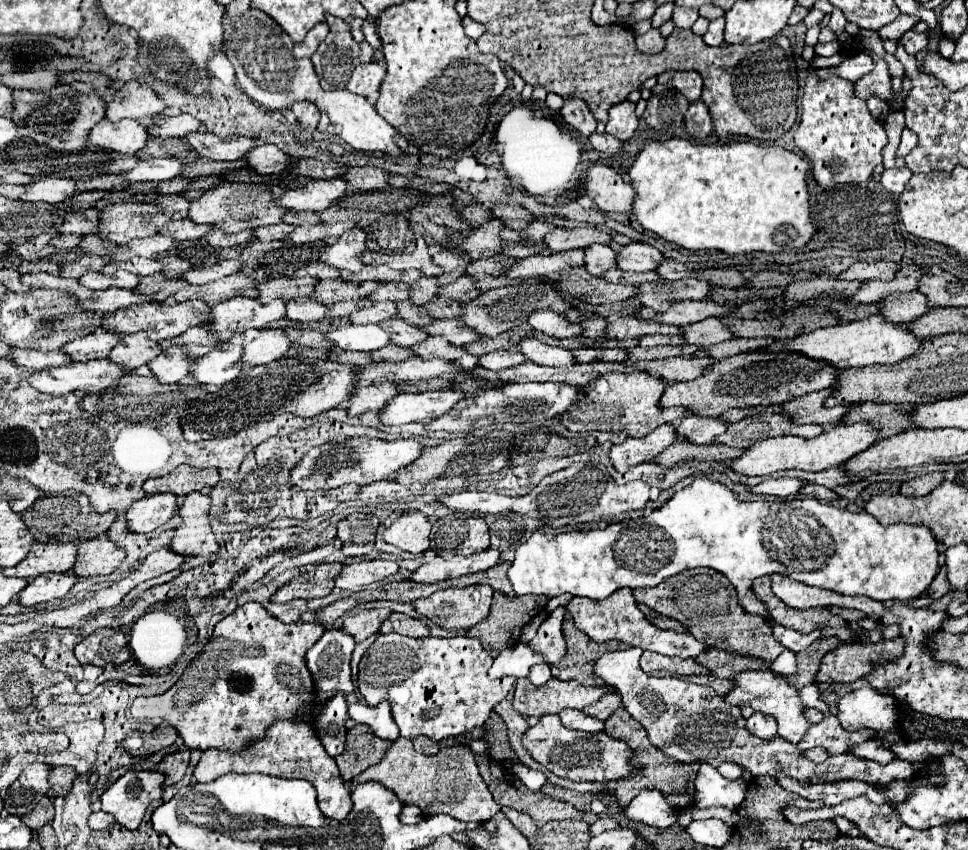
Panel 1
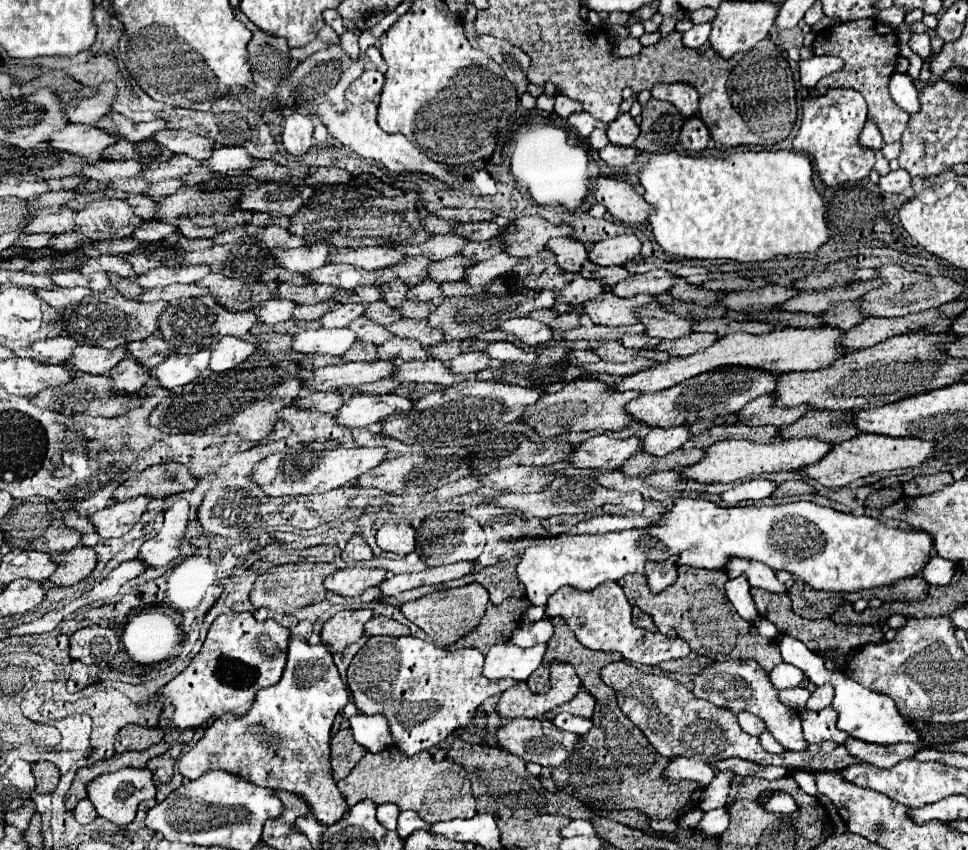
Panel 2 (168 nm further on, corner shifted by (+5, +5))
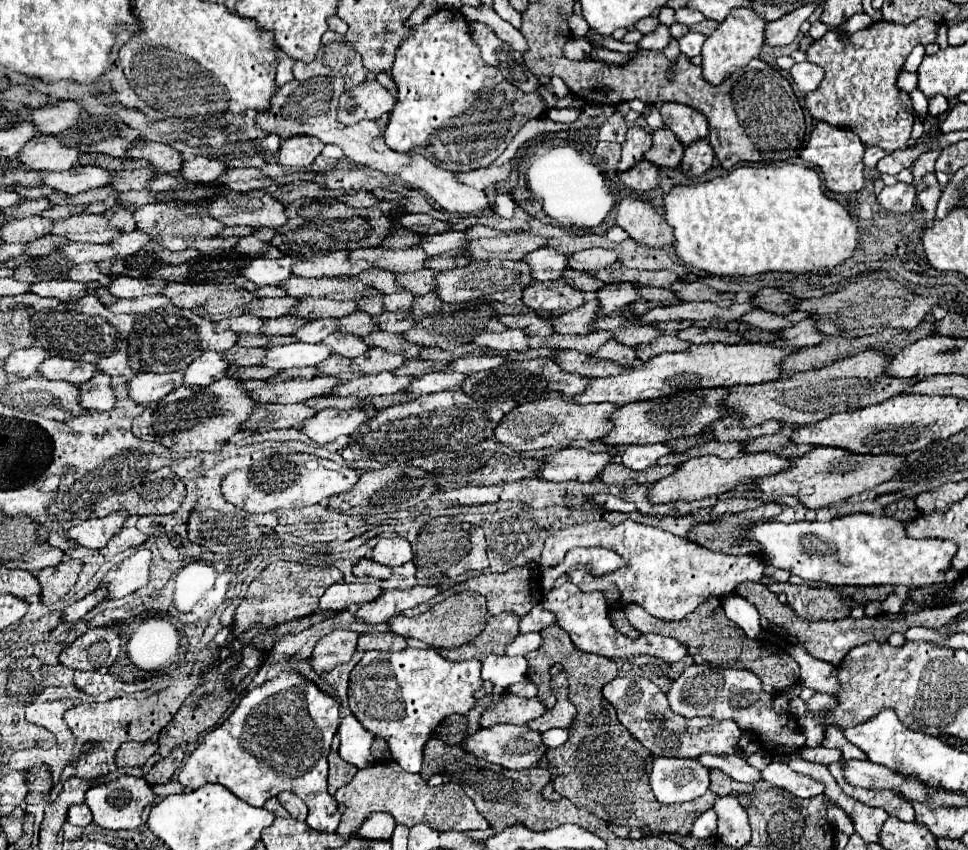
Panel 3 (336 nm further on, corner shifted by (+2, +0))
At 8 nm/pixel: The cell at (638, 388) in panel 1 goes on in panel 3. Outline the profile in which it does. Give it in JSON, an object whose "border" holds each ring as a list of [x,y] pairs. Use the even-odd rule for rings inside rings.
{"border":[[[549,396],[533,404],[519,404],[509,412],[495,428],[495,440],[511,444],[515,450],[539,450],[549,446],[569,446],[573,440],[597,440],[605,438],[613,430],[611,414],[615,404],[575,404],[569,396]]]}

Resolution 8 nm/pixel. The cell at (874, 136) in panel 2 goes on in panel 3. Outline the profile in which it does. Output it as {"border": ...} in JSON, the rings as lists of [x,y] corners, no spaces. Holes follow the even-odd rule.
{"border":[[[867,146],[867,150],[865,150],[865,166],[875,168],[877,162],[879,162],[883,156],[885,156],[885,150],[881,150],[881,148],[877,148],[877,146]]]}

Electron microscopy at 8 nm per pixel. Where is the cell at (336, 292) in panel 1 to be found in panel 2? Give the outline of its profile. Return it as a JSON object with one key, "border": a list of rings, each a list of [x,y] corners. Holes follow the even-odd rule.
{"border":[[[278,285],[276,287],[276,299],[288,299],[294,301],[296,305],[310,305],[310,303],[320,303],[320,301],[328,301],[332,297],[332,293],[336,291],[336,287],[328,287],[328,285]]]}

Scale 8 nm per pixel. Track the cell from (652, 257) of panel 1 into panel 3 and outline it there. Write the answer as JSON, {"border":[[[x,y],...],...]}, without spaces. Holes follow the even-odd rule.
{"border":[[[589,248],[581,250],[569,256],[569,268],[575,270],[585,270],[585,272],[597,272],[603,268],[609,268],[617,262],[619,252],[617,250],[607,250],[607,248]]]}

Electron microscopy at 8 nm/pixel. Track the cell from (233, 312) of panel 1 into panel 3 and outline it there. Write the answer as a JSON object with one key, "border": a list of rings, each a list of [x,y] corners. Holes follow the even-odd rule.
{"border":[[[167,306],[167,308],[157,308],[141,318],[137,316],[135,328],[131,332],[129,340],[129,360],[131,368],[137,372],[181,372],[193,358],[199,358],[203,350],[217,350],[217,352],[227,352],[229,348],[235,346],[237,334],[233,330],[215,330],[215,322],[205,320],[203,316],[197,316],[195,312],[187,308],[177,308],[177,306]]]}

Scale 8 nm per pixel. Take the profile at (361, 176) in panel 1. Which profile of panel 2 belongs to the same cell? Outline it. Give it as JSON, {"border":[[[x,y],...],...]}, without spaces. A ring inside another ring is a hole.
{"border":[[[320,167],[312,175],[308,175],[304,183],[308,187],[318,187],[318,185],[332,185],[332,183],[346,183],[346,181],[350,181],[350,175],[346,171],[336,167],[330,167],[330,169]]]}

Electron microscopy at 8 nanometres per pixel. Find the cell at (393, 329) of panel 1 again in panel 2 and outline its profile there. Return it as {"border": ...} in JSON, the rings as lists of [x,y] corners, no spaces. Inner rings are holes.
{"border":[[[364,315],[358,317],[358,319],[354,319],[348,327],[356,333],[356,339],[362,341],[362,343],[380,345],[380,343],[384,343],[384,341],[388,341],[388,339],[394,337],[394,335],[388,335],[386,327],[380,327],[376,323],[372,323],[370,319],[364,319]]]}

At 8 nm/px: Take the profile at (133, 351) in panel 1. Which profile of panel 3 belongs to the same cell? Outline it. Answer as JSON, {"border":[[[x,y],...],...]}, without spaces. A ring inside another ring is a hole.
{"border":[[[51,356],[39,366],[39,372],[47,380],[65,380],[71,384],[83,384],[83,380],[91,380],[91,376],[99,372],[99,368],[95,364],[67,360],[63,356]]]}

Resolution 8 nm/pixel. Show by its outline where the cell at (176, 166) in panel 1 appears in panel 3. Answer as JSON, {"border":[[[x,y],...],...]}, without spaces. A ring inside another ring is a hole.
{"border":[[[75,166],[67,172],[45,172],[43,184],[55,188],[57,192],[73,196],[91,188],[111,184],[111,176],[115,176],[115,172],[101,166]]]}

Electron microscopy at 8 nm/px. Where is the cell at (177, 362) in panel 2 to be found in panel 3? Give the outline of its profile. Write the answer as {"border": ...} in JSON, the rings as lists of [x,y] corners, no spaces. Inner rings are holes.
{"border":[[[143,372],[129,382],[129,396],[139,404],[159,402],[163,396],[173,392],[183,384],[183,372]]]}

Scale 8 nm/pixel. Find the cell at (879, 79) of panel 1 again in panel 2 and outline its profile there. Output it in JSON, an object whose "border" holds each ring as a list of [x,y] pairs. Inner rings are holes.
{"border":[[[856,19],[856,21],[848,21],[848,23],[838,23],[834,27],[822,29],[814,43],[812,43],[812,51],[814,55],[836,55],[836,45],[844,45],[840,47],[838,55],[844,61],[844,67],[828,77],[822,77],[816,87],[808,89],[808,95],[824,95],[828,89],[834,87],[850,87],[856,89],[858,93],[862,93],[862,97],[868,103],[868,119],[876,123],[876,127],[880,129],[880,135],[884,139],[884,143],[894,143],[900,139],[902,131],[906,129],[908,123],[908,113],[904,113],[888,95],[888,81],[890,75],[896,71],[896,59],[898,59],[898,37],[896,37],[896,29],[874,19]]]}

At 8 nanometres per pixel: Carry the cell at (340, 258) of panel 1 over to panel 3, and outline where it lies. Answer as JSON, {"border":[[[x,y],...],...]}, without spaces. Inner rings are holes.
{"border":[[[283,256],[279,260],[269,260],[269,258],[255,258],[251,260],[251,264],[245,268],[243,276],[251,282],[255,282],[257,286],[265,286],[265,284],[281,284],[283,280],[287,280],[293,272],[291,272],[291,266],[293,266],[295,258],[293,256]]]}

